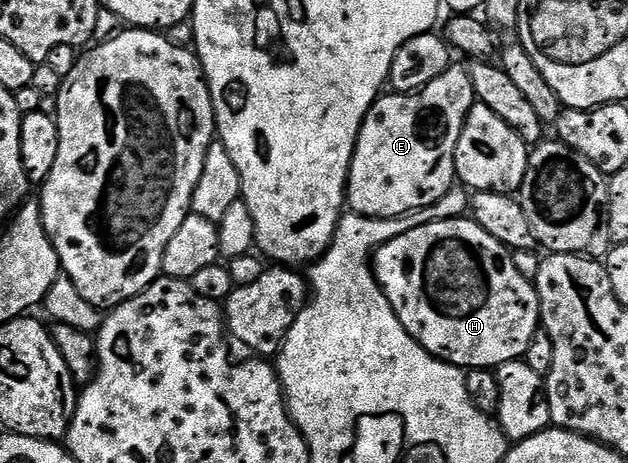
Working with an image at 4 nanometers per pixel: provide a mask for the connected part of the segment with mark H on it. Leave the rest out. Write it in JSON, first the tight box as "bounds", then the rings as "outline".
{"bounds":[374,216,542,371],"outline":[[[441,216],[377,246],[374,273],[380,290],[390,300],[398,320],[402,320],[402,328],[410,332],[414,341],[436,358],[465,371],[491,370],[507,362],[521,361],[528,353],[530,340],[542,326],[535,285],[514,268],[512,251],[468,216]]]}

